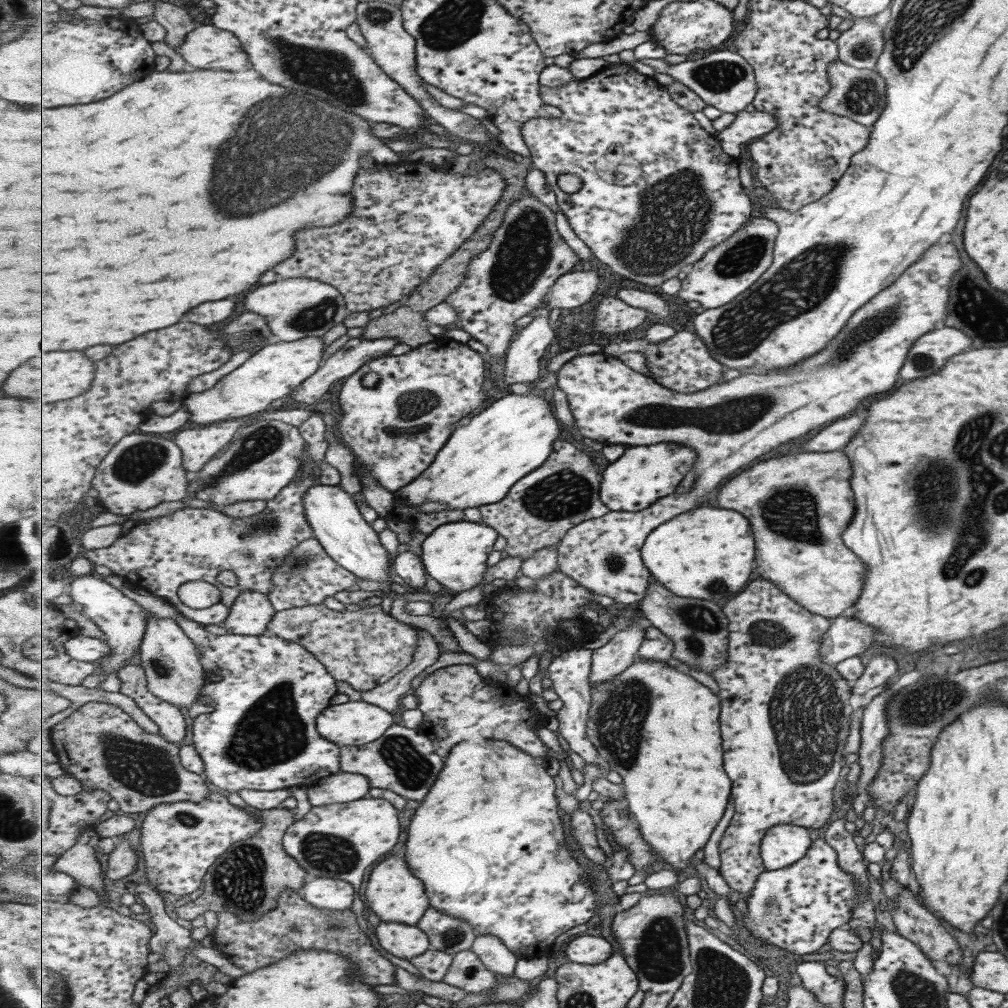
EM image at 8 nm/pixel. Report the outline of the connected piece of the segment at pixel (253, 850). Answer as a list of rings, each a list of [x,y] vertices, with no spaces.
[[[281,808],[264,810],[262,830],[258,835],[235,843],[213,866],[204,879],[204,892],[195,901],[171,910],[172,915],[196,922],[197,916],[212,910],[217,915],[221,912],[233,912],[247,922],[263,918],[280,904],[280,896],[285,890],[301,892],[310,877],[305,868],[295,857],[286,851],[284,836],[286,830],[296,821],[294,810]]]

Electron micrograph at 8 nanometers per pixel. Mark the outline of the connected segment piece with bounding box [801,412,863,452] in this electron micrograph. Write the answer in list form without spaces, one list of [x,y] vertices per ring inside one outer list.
[[[855,412],[847,420],[835,420],[831,428],[823,428],[809,440],[801,444],[803,452],[833,452],[847,446],[849,438],[855,436],[855,430],[863,424],[863,412]]]

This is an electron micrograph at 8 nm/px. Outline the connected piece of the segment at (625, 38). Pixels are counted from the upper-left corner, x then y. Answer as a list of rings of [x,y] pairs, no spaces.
[[[634,31],[632,34],[618,34],[615,38],[597,44],[589,44],[583,52],[579,52],[574,59],[599,58],[618,53],[622,50],[633,50],[645,41],[649,41],[652,35],[649,31]]]

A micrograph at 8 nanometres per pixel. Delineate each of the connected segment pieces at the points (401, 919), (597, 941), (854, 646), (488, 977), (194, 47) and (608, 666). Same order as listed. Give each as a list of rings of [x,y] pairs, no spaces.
[[[393,854],[385,862],[379,862],[368,878],[365,893],[368,906],[382,922],[399,922],[399,924],[418,926],[431,906],[424,883],[421,878],[411,874],[410,865],[403,856]]]
[[[580,934],[568,944],[565,952],[573,962],[601,964],[607,962],[616,951],[613,950],[613,944],[603,936]]]
[[[839,616],[821,641],[819,654],[827,664],[836,665],[863,653],[874,642],[873,636],[873,628],[860,624],[853,617]]]
[[[473,949],[457,952],[454,956],[449,972],[443,980],[445,984],[451,984],[469,993],[481,994],[497,986],[499,976],[485,966]]]
[[[200,25],[189,32],[183,46],[176,49],[184,60],[196,68],[217,68],[241,72],[251,68],[251,60],[241,39],[215,25]]]
[[[638,616],[626,629],[615,634],[606,645],[594,650],[590,687],[599,687],[600,685],[615,681],[616,677],[626,672],[625,670],[637,659],[639,650],[645,641],[646,631],[644,628],[646,625],[648,625],[648,621],[644,617]]]

